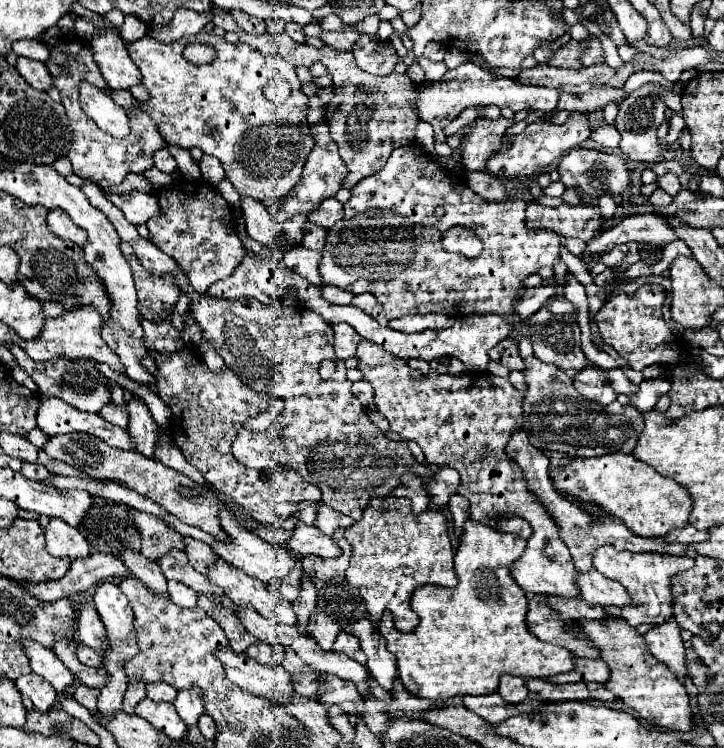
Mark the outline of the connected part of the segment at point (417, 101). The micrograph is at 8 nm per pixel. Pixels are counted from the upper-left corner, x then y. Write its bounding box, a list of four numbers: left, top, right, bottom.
[414,62,558,156]

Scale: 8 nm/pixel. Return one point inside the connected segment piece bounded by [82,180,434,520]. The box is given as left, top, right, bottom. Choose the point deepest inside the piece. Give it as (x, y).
(324, 433)

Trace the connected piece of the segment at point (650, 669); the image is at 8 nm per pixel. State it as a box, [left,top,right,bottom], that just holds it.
[580,616,694,732]

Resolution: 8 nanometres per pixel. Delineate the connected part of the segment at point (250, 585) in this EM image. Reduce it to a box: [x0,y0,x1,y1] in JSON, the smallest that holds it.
[208,562,296,624]

